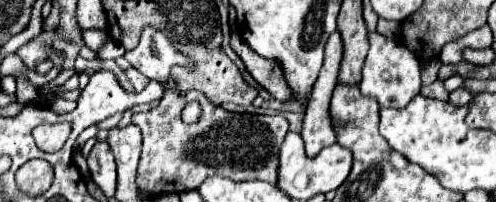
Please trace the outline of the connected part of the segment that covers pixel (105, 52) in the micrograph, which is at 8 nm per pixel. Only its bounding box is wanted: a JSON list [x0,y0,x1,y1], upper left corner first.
[97,38,125,60]

